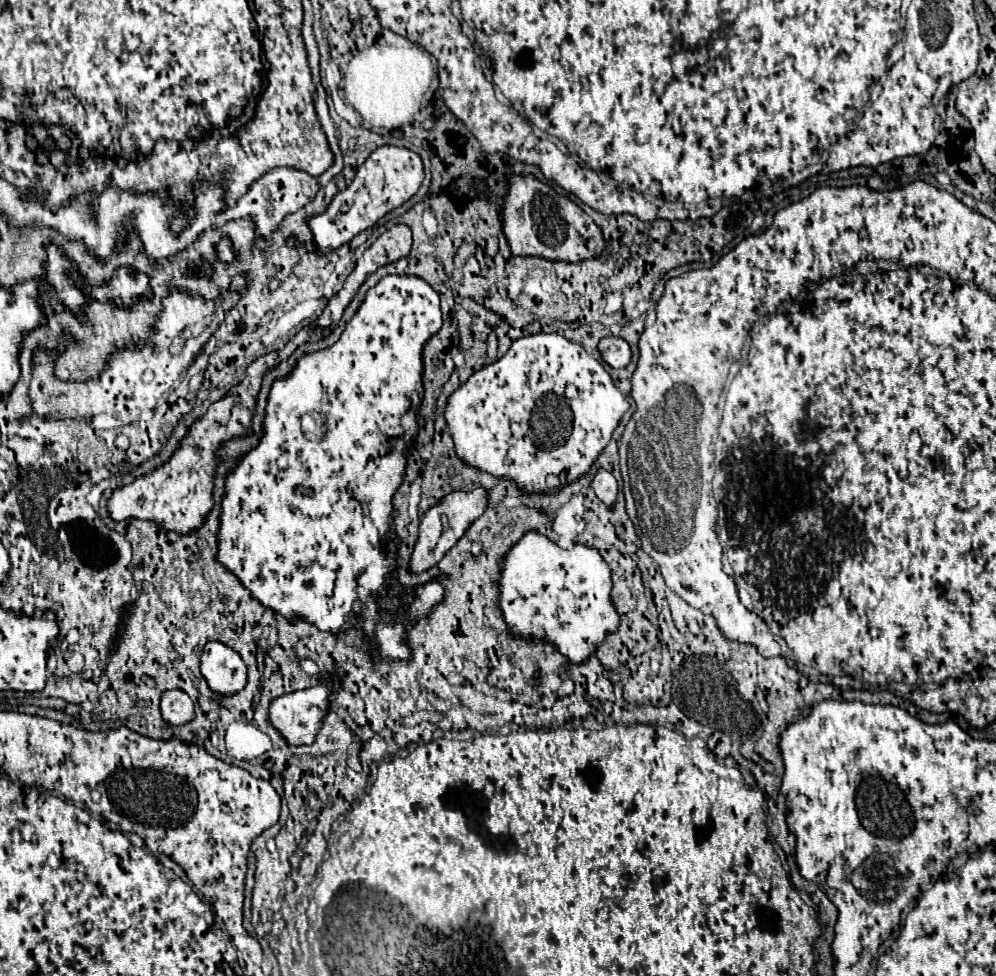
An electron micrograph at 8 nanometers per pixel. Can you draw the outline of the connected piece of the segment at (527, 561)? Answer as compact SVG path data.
M530 529L524 537L512 545L508 557L504 557L500 565L498 577L498 605L502 617L510 629L514 639L532 639L532 641L548 641L556 651L566 657L568 663L580 665L594 657L598 647L606 641L610 633L620 629L620 615L612 605L612 571L608 563L596 553L596 549L580 545L572 549L560 549L552 539L540 535L538 531Z

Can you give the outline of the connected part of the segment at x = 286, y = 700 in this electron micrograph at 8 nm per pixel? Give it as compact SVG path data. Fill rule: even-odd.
M330 675L322 677L322 685L318 687L308 687L304 691L294 691L288 695L282 695L274 699L268 707L268 719L270 725L290 743L290 745L310 745L320 729L322 717L328 711L328 695L336 689L338 685L332 681Z

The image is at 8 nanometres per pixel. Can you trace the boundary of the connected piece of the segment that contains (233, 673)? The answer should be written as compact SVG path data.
M218 641L206 643L201 653L200 671L208 687L222 697L232 697L246 685L246 665L242 657Z

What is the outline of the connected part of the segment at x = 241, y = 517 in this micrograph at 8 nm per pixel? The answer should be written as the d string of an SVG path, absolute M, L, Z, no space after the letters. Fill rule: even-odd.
M386 275L368 289L364 303L346 323L346 329L332 347L302 355L286 377L272 383L262 421L264 435L226 475L220 527L216 531L216 559L234 573L266 609L272 609L290 623L312 623L320 631L344 631L360 619L356 621L356 629L362 633L368 649L394 661L412 661L408 641L412 623L430 617L432 609L444 601L442 579L446 579L446 575L440 575L410 589L412 599L402 603L402 621L396 621L394 611L380 605L382 599L388 599L392 585L398 585L398 561L392 555L398 551L398 545L392 549L384 540L395 535L392 497L402 485L408 465L406 451L392 451L392 447L394 439L404 435L400 417L410 409L412 391L424 389L424 345L440 327L440 297L424 279ZM310 411L326 415L326 433L318 441L310 441L300 427L300 417ZM372 541L382 541L380 549L372 549Z

